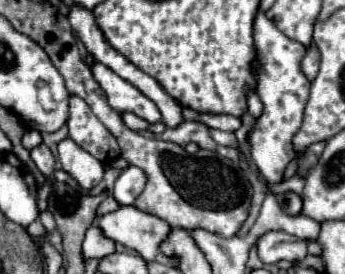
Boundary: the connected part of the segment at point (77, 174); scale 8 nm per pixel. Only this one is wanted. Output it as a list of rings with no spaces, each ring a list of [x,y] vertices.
[[[66,138],[58,144],[58,158],[62,170],[68,172],[84,190],[90,190],[100,184],[104,176],[104,164],[98,162],[86,150],[82,150],[74,140]]]

